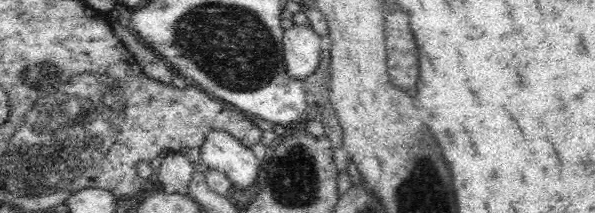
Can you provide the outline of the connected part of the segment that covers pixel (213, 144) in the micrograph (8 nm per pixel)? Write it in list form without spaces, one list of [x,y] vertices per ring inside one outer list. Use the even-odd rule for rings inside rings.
[[[212,130],[200,145],[201,159],[210,170],[226,174],[233,191],[250,189],[256,183],[259,161],[251,148],[224,130]]]

